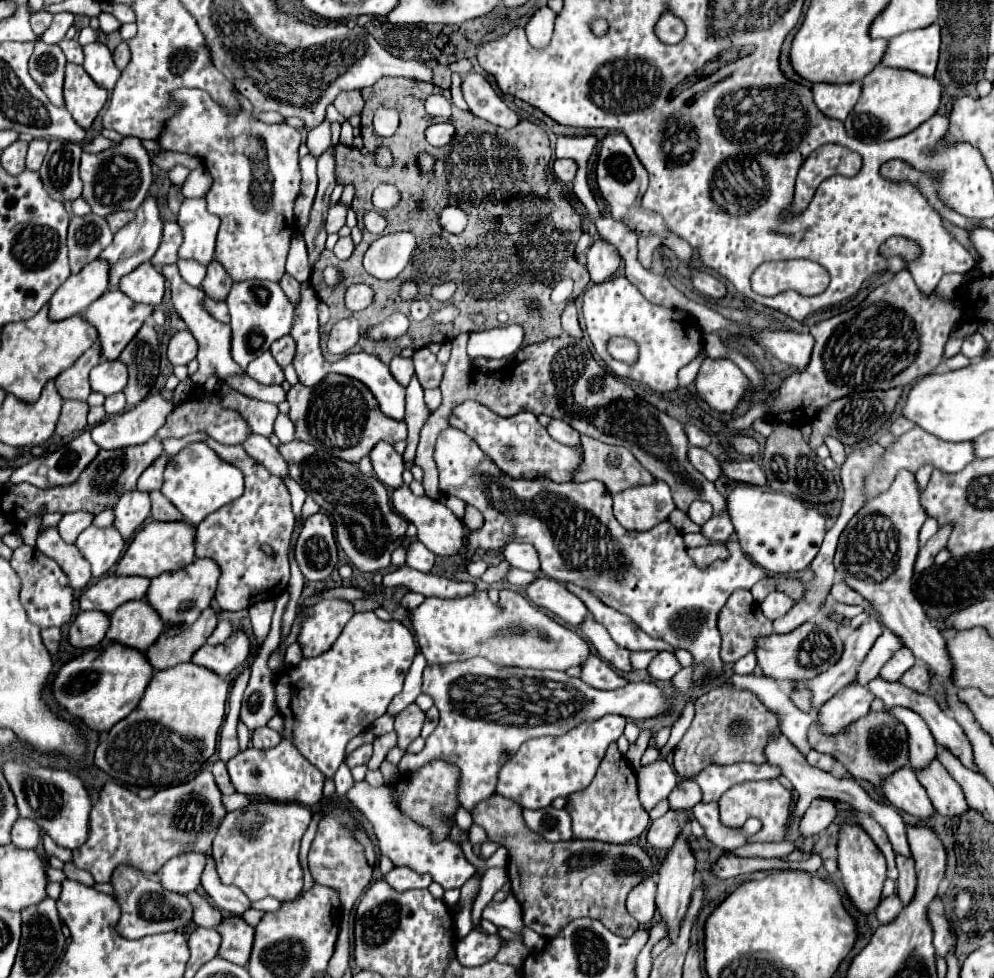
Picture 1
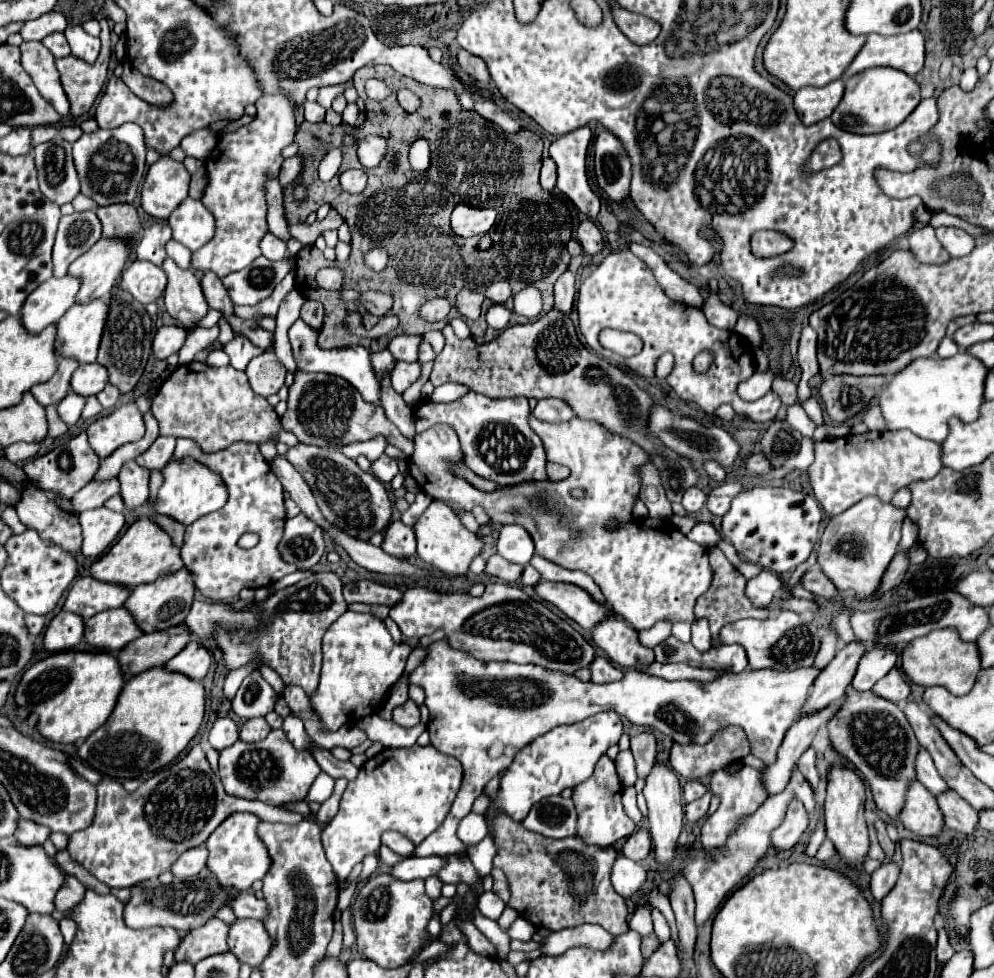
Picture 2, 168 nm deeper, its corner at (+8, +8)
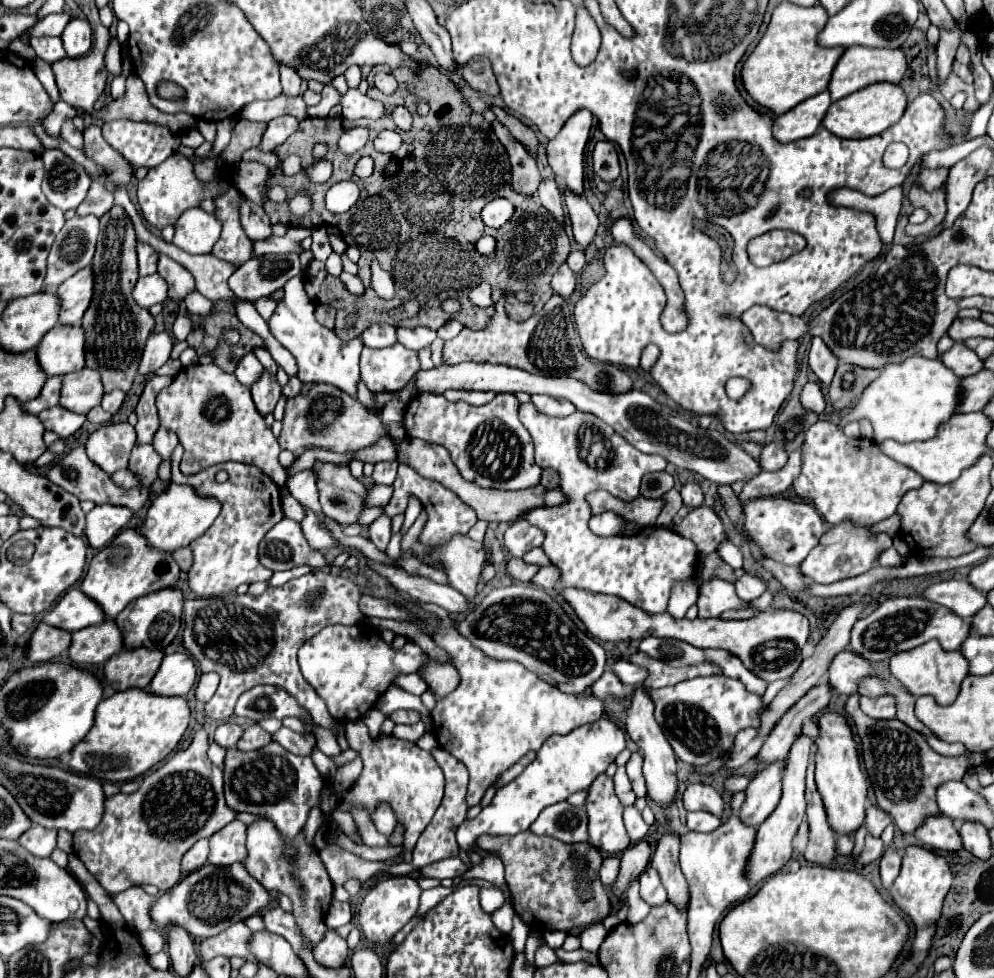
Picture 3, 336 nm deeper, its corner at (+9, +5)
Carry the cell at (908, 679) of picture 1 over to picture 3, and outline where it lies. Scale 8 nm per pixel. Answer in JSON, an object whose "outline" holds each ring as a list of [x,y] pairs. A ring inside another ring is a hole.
{"outline":[[[860,697],[860,709],[874,719],[894,719],[896,717],[896,705],[892,697]]]}

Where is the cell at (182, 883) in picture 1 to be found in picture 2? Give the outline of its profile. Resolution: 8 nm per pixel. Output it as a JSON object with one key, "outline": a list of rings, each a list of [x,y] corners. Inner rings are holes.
{"outline":[[[197,846],[191,848],[187,852],[183,852],[177,862],[173,862],[171,866],[171,874],[177,880],[193,880],[199,876],[199,872],[205,868],[205,860],[207,860],[207,848],[205,846]]]}

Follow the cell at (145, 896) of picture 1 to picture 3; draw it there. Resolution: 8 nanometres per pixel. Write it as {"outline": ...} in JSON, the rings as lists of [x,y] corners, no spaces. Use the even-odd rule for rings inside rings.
{"outline":[[[242,863],[228,865],[228,867],[216,867],[216,865],[204,865],[190,875],[186,875],[176,887],[162,893],[160,899],[150,909],[150,915],[154,919],[154,925],[158,929],[166,929],[170,925],[184,927],[190,935],[198,939],[214,937],[228,929],[230,925],[244,921],[256,913],[262,913],[266,907],[272,907],[274,899],[256,879],[244,869]]]}

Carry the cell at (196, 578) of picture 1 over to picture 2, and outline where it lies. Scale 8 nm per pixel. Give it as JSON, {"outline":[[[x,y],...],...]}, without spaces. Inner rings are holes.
{"outline":[[[183,568],[177,574],[167,574],[157,578],[157,582],[137,586],[137,590],[133,590],[129,600],[125,602],[125,608],[135,616],[143,632],[155,632],[155,630],[165,630],[169,626],[181,624],[189,614],[189,606],[193,604],[193,598],[195,598],[193,574],[189,574],[189,570]]]}

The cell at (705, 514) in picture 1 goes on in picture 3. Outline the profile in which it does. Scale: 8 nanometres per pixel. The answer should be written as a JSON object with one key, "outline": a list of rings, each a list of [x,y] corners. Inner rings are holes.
{"outline":[[[684,483],[682,489],[680,489],[680,495],[682,495],[682,501],[686,507],[700,507],[702,501],[704,501],[704,493],[700,489],[698,483]]]}

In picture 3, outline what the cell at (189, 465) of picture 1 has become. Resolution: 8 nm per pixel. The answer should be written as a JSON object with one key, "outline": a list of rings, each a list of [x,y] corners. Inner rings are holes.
{"outline":[[[172,483],[162,495],[158,495],[152,501],[146,521],[142,525],[142,535],[150,549],[174,553],[176,549],[188,547],[194,539],[198,539],[208,529],[208,525],[214,523],[218,513],[220,513],[220,503],[216,499],[202,499],[194,493],[192,487]]]}

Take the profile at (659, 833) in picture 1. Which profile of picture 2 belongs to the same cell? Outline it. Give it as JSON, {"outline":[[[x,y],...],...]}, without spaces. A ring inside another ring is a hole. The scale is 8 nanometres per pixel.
{"outline":[[[639,828],[623,846],[621,854],[627,858],[633,858],[635,862],[647,858],[647,854],[651,852],[651,834],[647,828]]]}

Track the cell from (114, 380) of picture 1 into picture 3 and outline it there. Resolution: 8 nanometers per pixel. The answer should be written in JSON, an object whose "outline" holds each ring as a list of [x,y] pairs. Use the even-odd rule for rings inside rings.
{"outline":[[[88,367],[62,377],[60,405],[68,411],[86,415],[92,407],[100,405],[102,395],[104,395],[104,391],[102,391],[100,373],[96,373]]]}

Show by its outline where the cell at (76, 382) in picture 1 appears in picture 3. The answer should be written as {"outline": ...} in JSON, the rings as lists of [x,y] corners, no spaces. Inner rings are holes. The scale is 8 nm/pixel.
{"outline":[[[48,377],[40,395],[32,401],[26,401],[22,405],[22,411],[28,415],[38,415],[44,409],[50,409],[54,405],[58,405],[60,399],[60,387],[62,387],[62,377]]]}

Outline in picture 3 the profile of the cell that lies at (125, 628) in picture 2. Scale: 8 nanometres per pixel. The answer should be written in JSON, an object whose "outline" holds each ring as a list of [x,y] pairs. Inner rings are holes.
{"outline":[[[104,621],[72,633],[68,659],[74,665],[98,665],[122,651],[122,633],[114,621]]]}

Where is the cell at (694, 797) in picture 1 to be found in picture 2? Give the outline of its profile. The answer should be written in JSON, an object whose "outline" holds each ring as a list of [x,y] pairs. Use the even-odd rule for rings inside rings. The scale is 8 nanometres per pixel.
{"outline":[[[687,780],[685,786],[683,786],[683,798],[685,798],[685,802],[697,800],[697,798],[701,798],[705,792],[707,792],[707,788],[705,788],[705,784],[699,782],[699,780]]]}

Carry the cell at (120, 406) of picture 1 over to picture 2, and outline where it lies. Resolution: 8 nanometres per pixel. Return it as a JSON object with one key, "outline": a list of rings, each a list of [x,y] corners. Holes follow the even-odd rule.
{"outline":[[[107,384],[99,394],[97,394],[97,400],[101,402],[103,408],[113,408],[119,400],[119,390],[113,386],[113,384]]]}

